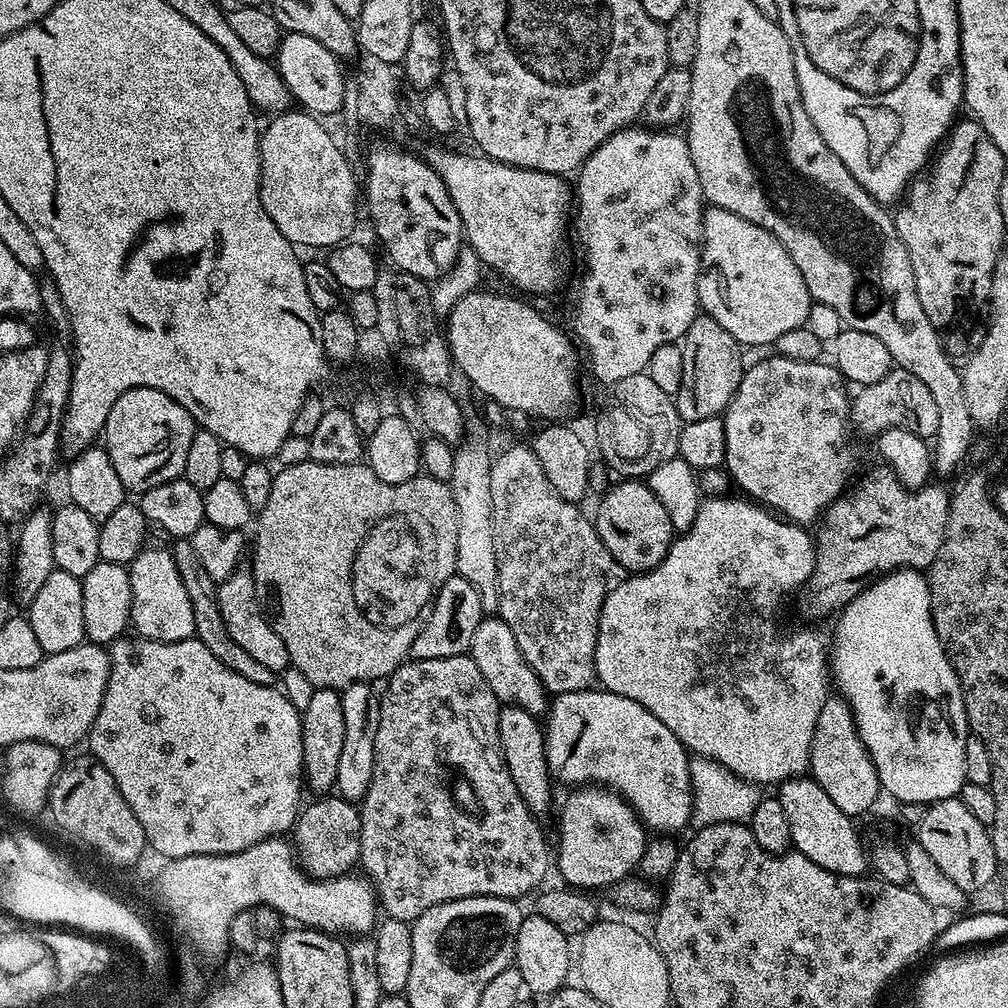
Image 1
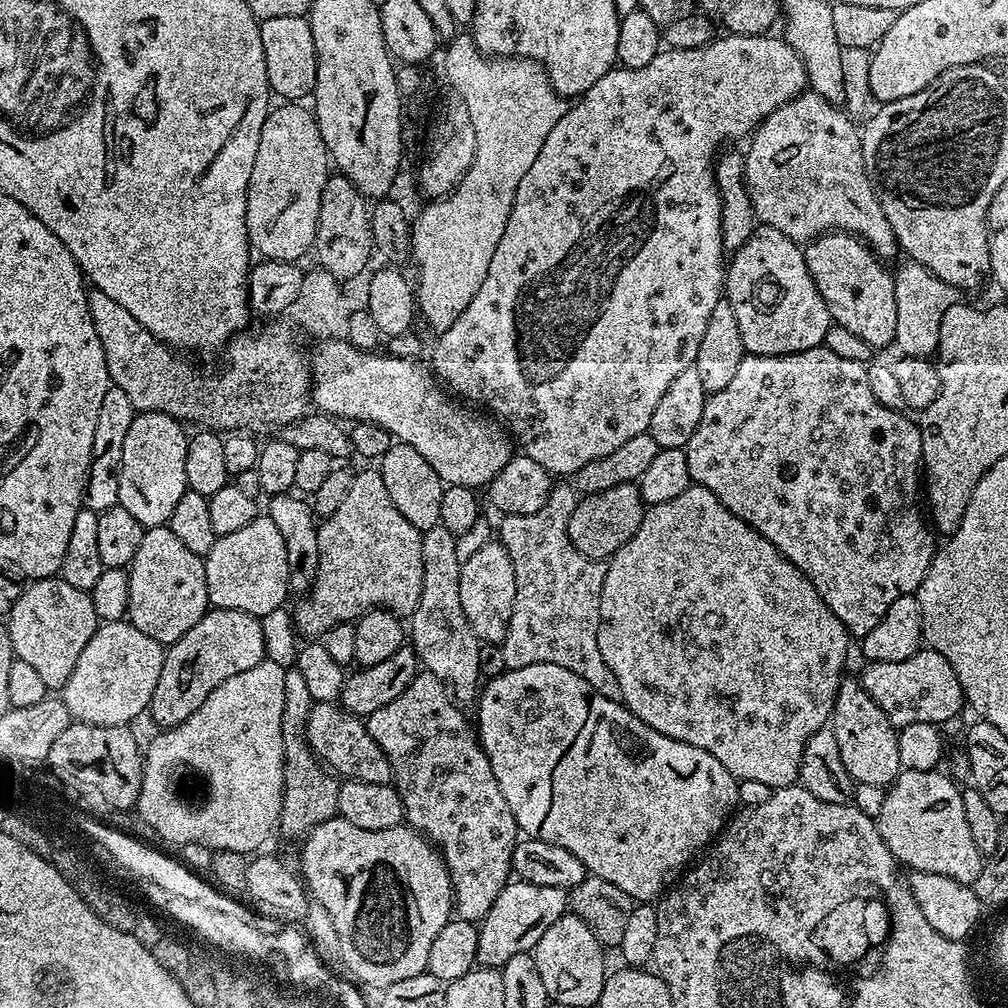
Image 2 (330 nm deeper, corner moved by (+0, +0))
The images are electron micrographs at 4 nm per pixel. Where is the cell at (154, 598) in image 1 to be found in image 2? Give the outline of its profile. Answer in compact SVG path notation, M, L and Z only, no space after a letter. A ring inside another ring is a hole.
M166 526L145 528L142 543L126 571L130 582L126 619L142 630L142 634L150 634L150 638L162 645L167 646L182 638L182 634L201 620L210 607L202 557L189 550Z

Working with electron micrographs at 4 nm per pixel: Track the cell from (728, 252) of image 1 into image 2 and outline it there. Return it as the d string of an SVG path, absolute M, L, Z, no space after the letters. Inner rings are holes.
M765 224L731 253L726 264L726 299L734 306L745 353L754 356L789 356L821 347L826 330L834 323L810 278L803 247Z

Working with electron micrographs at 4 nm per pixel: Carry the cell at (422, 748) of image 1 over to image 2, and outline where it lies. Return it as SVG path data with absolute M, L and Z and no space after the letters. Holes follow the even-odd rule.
M421 670L394 702L386 702L382 710L374 710L374 714L367 716L366 723L370 738L382 746L382 754L386 754L392 767L392 784L402 798L407 827L420 833L444 860L452 883L455 915L461 920L479 922L513 875L512 855L518 829L514 814L510 814L510 805L502 798L502 790L498 790L498 778L494 778L477 729L470 720L468 725L463 714L447 684L434 673Z

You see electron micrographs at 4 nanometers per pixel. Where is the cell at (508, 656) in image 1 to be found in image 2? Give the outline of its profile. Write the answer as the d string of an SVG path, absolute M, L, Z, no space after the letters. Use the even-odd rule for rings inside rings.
M489 542L475 551L461 566L461 586L459 597L462 598L462 609L477 638L486 644L503 645L506 638L506 630L510 626L510 614L514 610L514 594L516 583L514 582L514 562L510 562L510 554L498 542Z

